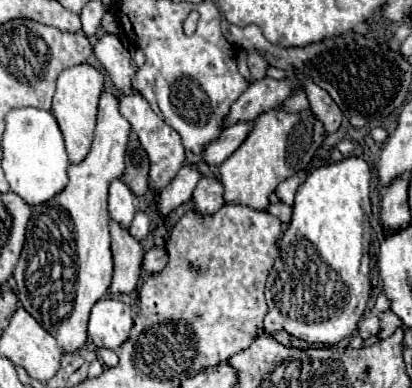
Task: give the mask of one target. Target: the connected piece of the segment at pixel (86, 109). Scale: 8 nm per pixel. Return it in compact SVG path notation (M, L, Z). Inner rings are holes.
M89 63L69 67L57 79L57 89L53 95L51 111L59 123L61 133L63 133L69 163L81 163L91 149L95 119L97 119L97 101L99 101L101 91L103 91L103 75Z

